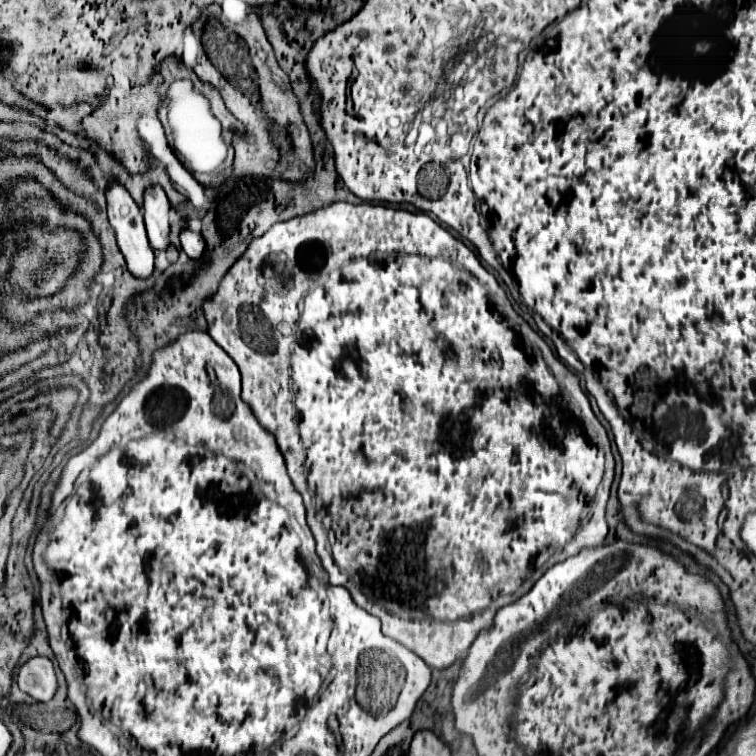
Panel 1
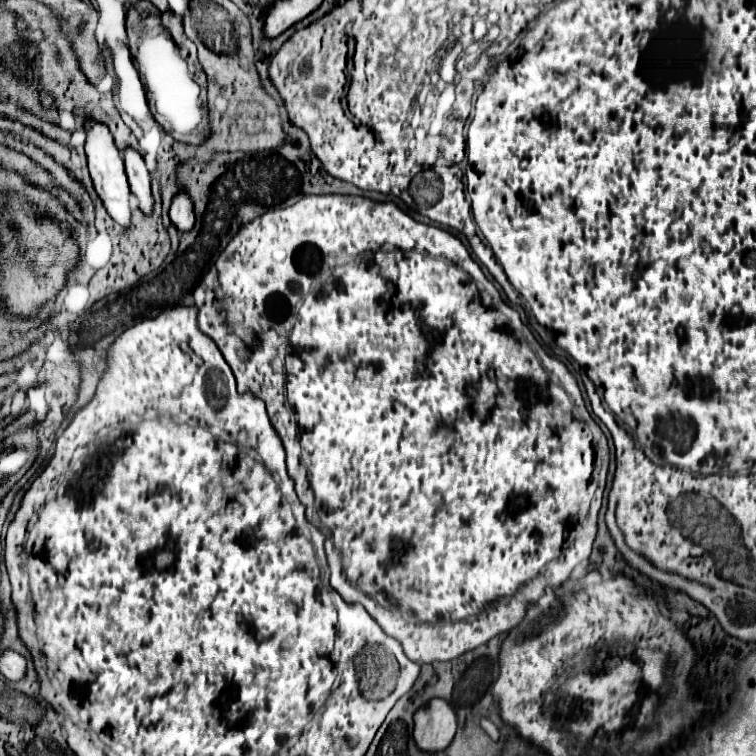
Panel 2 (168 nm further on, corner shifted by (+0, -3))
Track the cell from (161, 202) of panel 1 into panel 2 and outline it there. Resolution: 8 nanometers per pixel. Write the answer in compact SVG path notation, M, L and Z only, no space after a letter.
M135 150L125 152L125 172L127 172L127 178L129 178L131 192L139 200L139 210L145 216L151 216L153 206L155 206L153 204L155 200L151 196L151 176L149 176L149 170L147 170L143 158Z

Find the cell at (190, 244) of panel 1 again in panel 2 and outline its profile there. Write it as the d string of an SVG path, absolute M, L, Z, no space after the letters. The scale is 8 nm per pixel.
M179 192L173 198L171 210L169 210L171 222L175 224L175 228L179 232L191 232L191 228L195 226L195 214L193 214L193 204L191 198L185 192Z

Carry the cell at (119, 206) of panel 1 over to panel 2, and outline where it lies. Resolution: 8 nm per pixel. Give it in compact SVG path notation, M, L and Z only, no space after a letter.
M85 122L87 128L87 142L85 142L85 152L87 152L87 160L89 160L89 172L93 178L93 186L97 196L101 198L107 214L125 230L131 226L131 190L127 184L127 174L125 174L125 164L123 158L119 154L119 150L115 148L113 136L107 130L105 124L97 124L97 122Z

